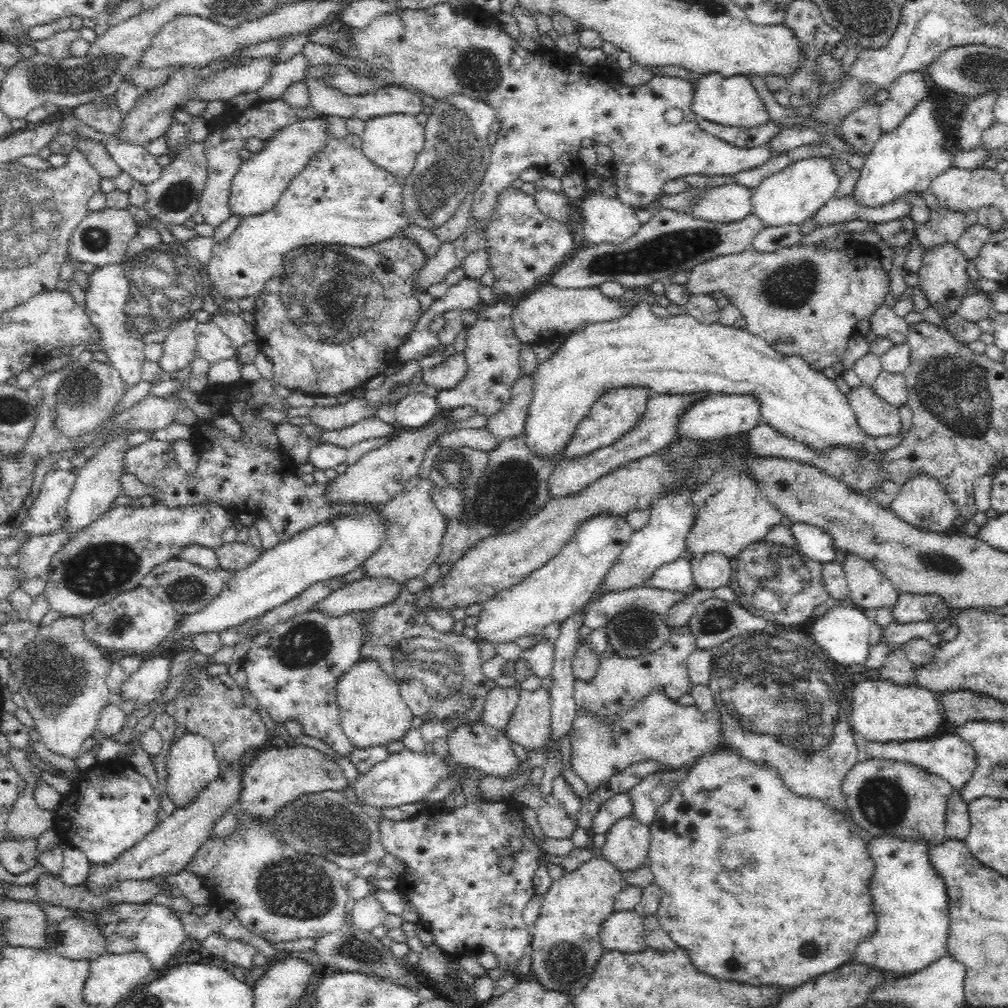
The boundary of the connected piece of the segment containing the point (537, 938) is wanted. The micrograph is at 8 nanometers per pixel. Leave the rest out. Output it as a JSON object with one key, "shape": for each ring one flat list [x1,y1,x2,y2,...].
{"shape":[[600,856,568,869,562,878,553,881,543,896,529,948,531,972,546,990,577,991,590,980,596,963,606,952,598,934,601,924,614,912,617,894,625,887,623,875]]}

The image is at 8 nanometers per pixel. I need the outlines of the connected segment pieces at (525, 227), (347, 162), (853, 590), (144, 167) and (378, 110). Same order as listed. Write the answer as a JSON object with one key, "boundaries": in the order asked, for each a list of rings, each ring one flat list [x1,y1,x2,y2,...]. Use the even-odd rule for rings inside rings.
{"boundaries":[[[513,186,505,188,498,194,493,218,484,225,488,225,488,228,478,230,474,220,470,220,470,226,458,240,444,242,416,274,414,294,426,293,432,285,446,280,448,272,461,266,470,252,486,250,490,266,494,268,494,276,496,276,494,286,491,286,490,290,494,290,494,296,506,296,506,299,518,298,530,292,538,282,542,283,540,278,544,278,550,272,554,273,564,262,566,254,570,254,574,248,570,228,543,216,535,195,528,195,520,189,514,189]],[[346,135,342,142,329,138,270,210,244,217,225,241,214,244,207,272,222,298,257,297,268,279,282,272,283,256,293,248,311,244,372,246,399,236,412,224,402,213,402,180,375,166,361,146,361,138,355,135]],[[846,554,844,562,844,571,849,587,849,596,852,603,861,606,863,610,874,610,876,608,886,609,897,605,900,600,900,594,893,588,893,585,884,577,867,559,859,558,858,555]],[[79,123,75,128,80,137,92,137,94,141,101,143,121,171,130,175,132,180,143,184,145,188,160,178,163,168,156,163,156,157,149,154,142,146,119,142,119,139,112,134,95,132,83,123]],[[321,80,306,81,309,91,310,109,319,115,326,117,340,117,344,119,356,118,368,121,382,115,406,114,416,118,423,112,423,101,421,96,415,91,410,91,404,87,396,85,387,85,378,88,375,93,369,93,359,96,345,96,340,94,338,90,331,90,327,86,323,86]]]}

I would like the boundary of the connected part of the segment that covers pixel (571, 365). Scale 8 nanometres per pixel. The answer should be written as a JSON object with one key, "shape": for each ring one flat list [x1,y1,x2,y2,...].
{"shape":[[640,301,635,304,629,315,625,315,622,318,616,319,612,322,597,322,586,326,580,334,578,332,572,332,566,342,560,346,560,348,553,354,552,358,548,362,542,362,538,366,538,370,533,372,534,381,534,396,529,406,529,413,525,422,525,439,530,452,537,454,544,458,549,456,552,458,554,454,563,452,568,444,568,440,572,438,575,428,580,424,583,418,588,416,589,410,592,408,593,403,600,398,601,395,608,391,610,388,615,387,647,387,651,395,694,395,704,393,705,395,725,394,725,395,754,395,760,405,760,414,762,414,762,421,760,424,768,425,774,429,774,431,780,433,780,435,798,443,810,447,816,453,826,453,832,449,839,449,840,447,850,449,852,453,856,453,858,457,863,457,868,451,870,446,872,447,872,439,865,434,858,424,855,412,850,406,847,395,842,393,834,383,833,379,827,378,821,371,814,370,810,366,804,363,801,357,784,356,780,354,774,347,768,345,762,337,752,336,746,329,739,329,732,325,722,325,719,322,712,324,699,323,693,316,684,312,679,315,668,315,665,317,657,317,652,313,650,304,646,301]]}

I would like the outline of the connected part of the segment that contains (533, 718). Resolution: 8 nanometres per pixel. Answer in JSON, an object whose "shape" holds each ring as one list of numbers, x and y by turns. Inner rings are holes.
{"shape":[[540,687,536,692,528,692,528,690,522,689,518,705,512,713,507,728,504,730,508,740,526,748,527,752,545,748,550,732,550,707,550,692,545,690,544,687]]}

